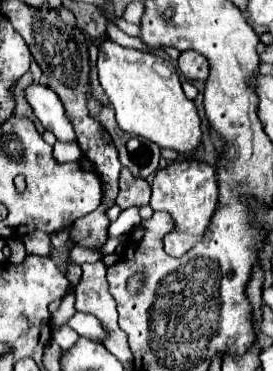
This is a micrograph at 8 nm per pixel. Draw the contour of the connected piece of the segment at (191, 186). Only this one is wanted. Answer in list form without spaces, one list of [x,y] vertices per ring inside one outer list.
[[[189,160],[189,162],[173,162],[171,166],[159,170],[153,178],[153,196],[151,196],[151,208],[155,212],[167,212],[171,214],[175,222],[175,230],[169,232],[163,238],[165,252],[171,256],[183,256],[187,250],[191,250],[207,232],[211,224],[211,216],[217,208],[217,182],[215,182],[215,170],[205,164],[203,160]]]

